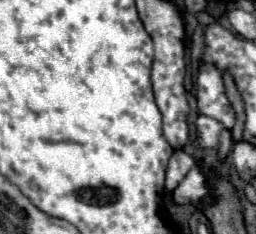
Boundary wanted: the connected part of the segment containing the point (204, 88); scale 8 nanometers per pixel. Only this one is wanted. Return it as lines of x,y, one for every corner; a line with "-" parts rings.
200,60
196,84
198,84
196,98
198,98
200,114
206,114
206,116
222,122
226,130
232,130
232,126
236,122
236,114
224,92
222,70
218,70
218,66
214,66
214,64

